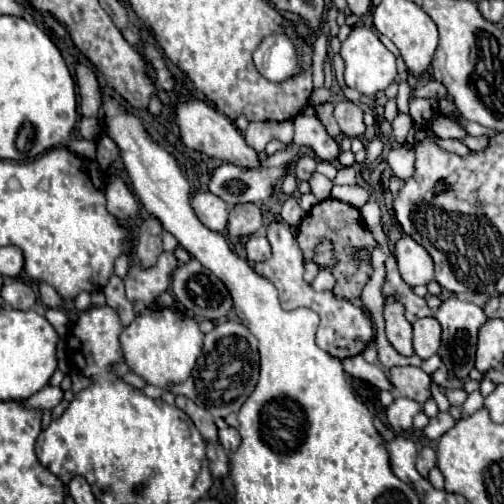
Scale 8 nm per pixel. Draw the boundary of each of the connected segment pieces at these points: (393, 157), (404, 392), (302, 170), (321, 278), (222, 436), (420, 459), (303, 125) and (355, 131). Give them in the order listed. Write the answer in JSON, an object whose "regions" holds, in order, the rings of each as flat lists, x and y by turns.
{"regions":[[[405,144,397,150,391,150,387,156,387,164,393,168,395,176,401,180,409,180,415,174,415,148,411,144]],[[395,366,389,370,389,380,399,396,407,396,419,404,433,398,431,376,415,366]],[[299,156,295,162,295,176,297,180,309,180,311,174,315,172,315,160,309,156]],[[321,272,313,281,313,288,317,291,332,290,335,286,336,280,331,278,329,272]],[[235,428,219,430,219,440,221,440,223,448,229,450,229,452,235,452,239,448,239,444,241,444,241,436,239,436,239,432]],[[423,448,417,456,417,472,421,476,427,476,433,466,435,466,435,452,431,448]],[[297,116,293,124,295,124,295,138,293,138,295,146,311,148,315,156,325,162,331,162,339,156,337,142,327,134,325,126,315,116]],[[341,100,335,106,335,118,337,118,337,124,339,124,339,128,345,136,361,138,365,134,363,110,361,110,359,104,349,102,349,100]]]}

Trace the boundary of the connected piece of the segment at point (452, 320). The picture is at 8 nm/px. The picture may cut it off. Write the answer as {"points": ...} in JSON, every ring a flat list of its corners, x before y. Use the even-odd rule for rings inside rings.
{"points":[[449,298,445,300,439,310,437,310,437,316,435,316,443,328,443,334,441,334,441,348,439,348,439,356,443,360,443,364,457,376,457,378,463,378,467,380,469,372,475,368,475,344,477,344,477,330,479,326,487,320,485,312,471,304,471,302,465,302,465,300,459,300,459,298]]}

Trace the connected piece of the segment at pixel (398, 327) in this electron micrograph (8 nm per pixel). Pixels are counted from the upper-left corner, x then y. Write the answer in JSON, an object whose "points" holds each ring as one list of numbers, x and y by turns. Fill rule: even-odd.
{"points":[[395,294,385,296,383,318,385,318,387,340,391,342,391,346,401,356,411,356,413,354,413,346,411,346,411,324,405,318,405,306,399,302,399,298]]}

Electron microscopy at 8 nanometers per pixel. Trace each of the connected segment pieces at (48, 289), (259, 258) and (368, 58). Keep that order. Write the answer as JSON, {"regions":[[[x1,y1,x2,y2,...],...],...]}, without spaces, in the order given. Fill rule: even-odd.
{"regions":[[[45,282,39,284,39,296,41,296,43,304,49,306,49,308,59,308,63,304,63,298,59,296,59,292,53,286,45,284]],[[263,232,259,234,253,234,247,244,245,244,245,250,247,250,247,260,249,262,263,262,263,260,269,260,271,256,271,246,269,246,269,240]],[[355,26,351,30,351,34,347,36,347,40,341,44,339,54,345,62,345,84,351,88,355,86,365,96,373,96,377,92,383,92,395,80,395,74,397,74,395,56,383,46,379,36,371,28]]]}

